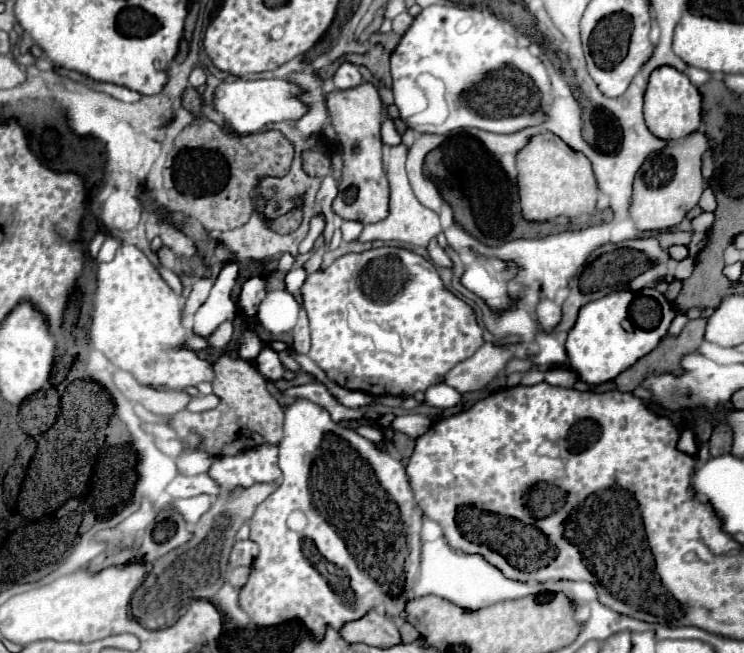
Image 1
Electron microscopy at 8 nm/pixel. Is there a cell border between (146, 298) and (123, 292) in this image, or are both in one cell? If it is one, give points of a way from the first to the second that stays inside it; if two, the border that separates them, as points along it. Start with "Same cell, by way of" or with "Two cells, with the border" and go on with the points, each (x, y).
Same cell, by way of (135, 292)

